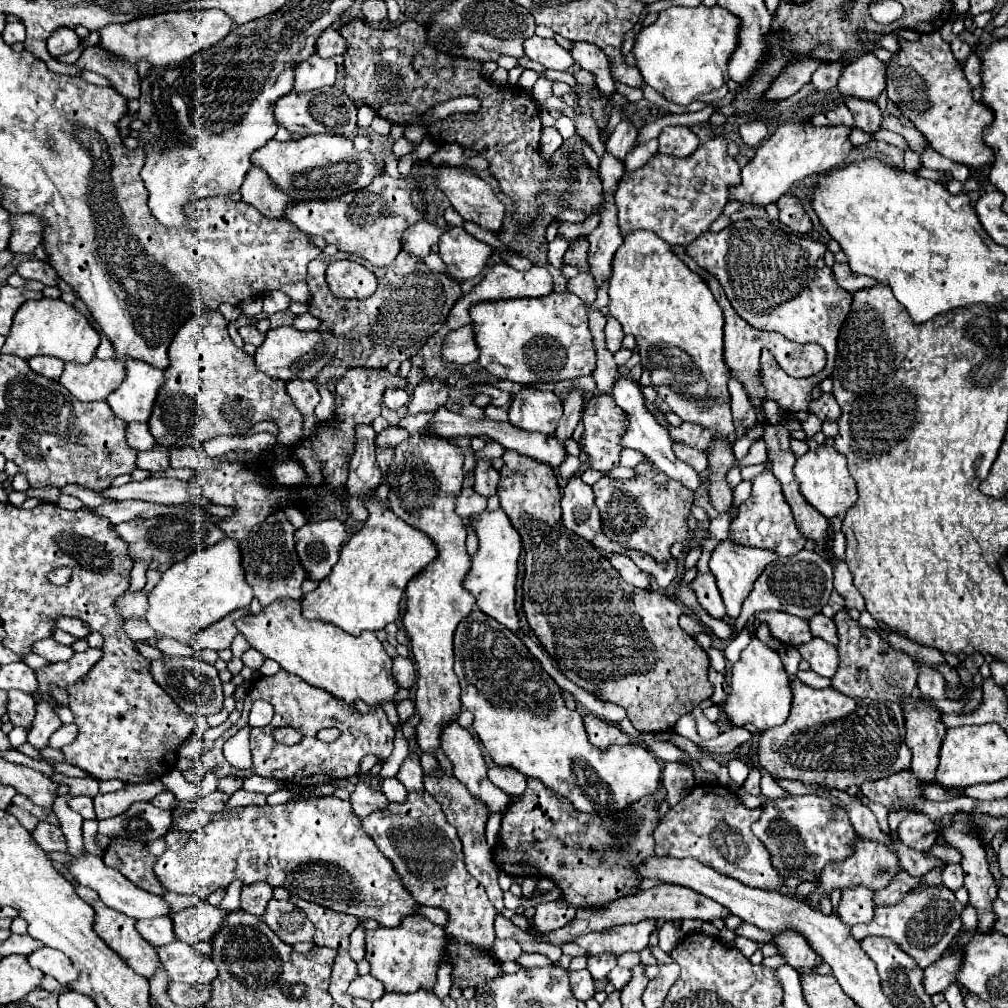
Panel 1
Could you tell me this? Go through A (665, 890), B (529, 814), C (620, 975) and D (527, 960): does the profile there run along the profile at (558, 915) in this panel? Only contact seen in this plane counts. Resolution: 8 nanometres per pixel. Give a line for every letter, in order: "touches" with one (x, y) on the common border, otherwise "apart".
A: touches (554, 929)
B: touches (569, 902)
C: apart
D: apart

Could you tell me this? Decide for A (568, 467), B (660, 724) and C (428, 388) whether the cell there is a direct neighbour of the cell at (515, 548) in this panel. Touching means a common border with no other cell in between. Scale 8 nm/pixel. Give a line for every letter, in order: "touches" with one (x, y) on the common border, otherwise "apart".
A: apart
B: touches (514, 528)
C: apart

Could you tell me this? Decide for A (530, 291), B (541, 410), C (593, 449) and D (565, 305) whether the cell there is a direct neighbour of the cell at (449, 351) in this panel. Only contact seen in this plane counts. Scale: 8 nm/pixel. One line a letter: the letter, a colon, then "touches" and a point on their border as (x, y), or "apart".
A: touches (461, 325)
B: apart
C: apart
D: touches (476, 341)

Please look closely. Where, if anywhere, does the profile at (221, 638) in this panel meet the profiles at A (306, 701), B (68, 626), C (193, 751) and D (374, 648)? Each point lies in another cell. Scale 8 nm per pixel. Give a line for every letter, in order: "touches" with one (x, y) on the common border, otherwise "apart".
A: apart
B: apart
C: apart
D: touches (239, 619)

